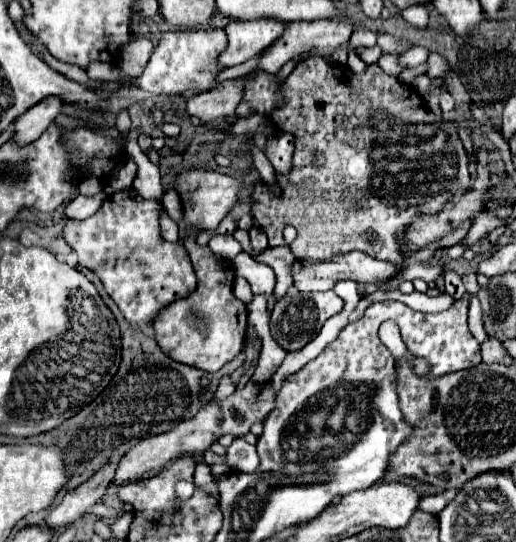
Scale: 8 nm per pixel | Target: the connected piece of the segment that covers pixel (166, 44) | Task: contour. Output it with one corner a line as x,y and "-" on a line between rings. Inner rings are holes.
201,27
193,31
169,31
169,33
163,33
159,43
151,51
151,57
139,77
123,79
121,69
117,65
111,67
109,63
101,63
101,61
91,61
87,67
87,75
89,79
99,79
107,83
135,85
143,91
149,91
151,95
161,95
161,93
181,95
183,91
203,93
203,91
221,87
219,73
223,67
219,65
219,55
225,51
225,47
227,47
227,35
223,29
217,29
217,27

